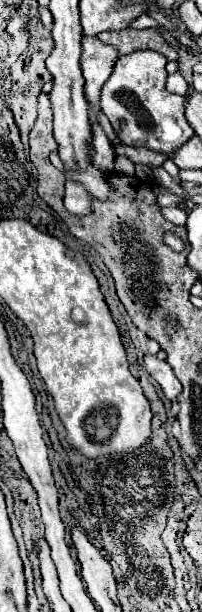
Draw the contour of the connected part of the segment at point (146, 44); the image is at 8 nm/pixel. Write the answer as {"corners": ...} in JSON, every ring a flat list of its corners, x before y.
{"corners":[[124,28,124,30,110,30,110,32,100,32,98,36,104,44,112,44,120,56,124,54,132,54,136,50,156,50,160,54,164,54,168,60,178,62,178,52,162,38,162,34,158,30,132,30,132,28]]}

